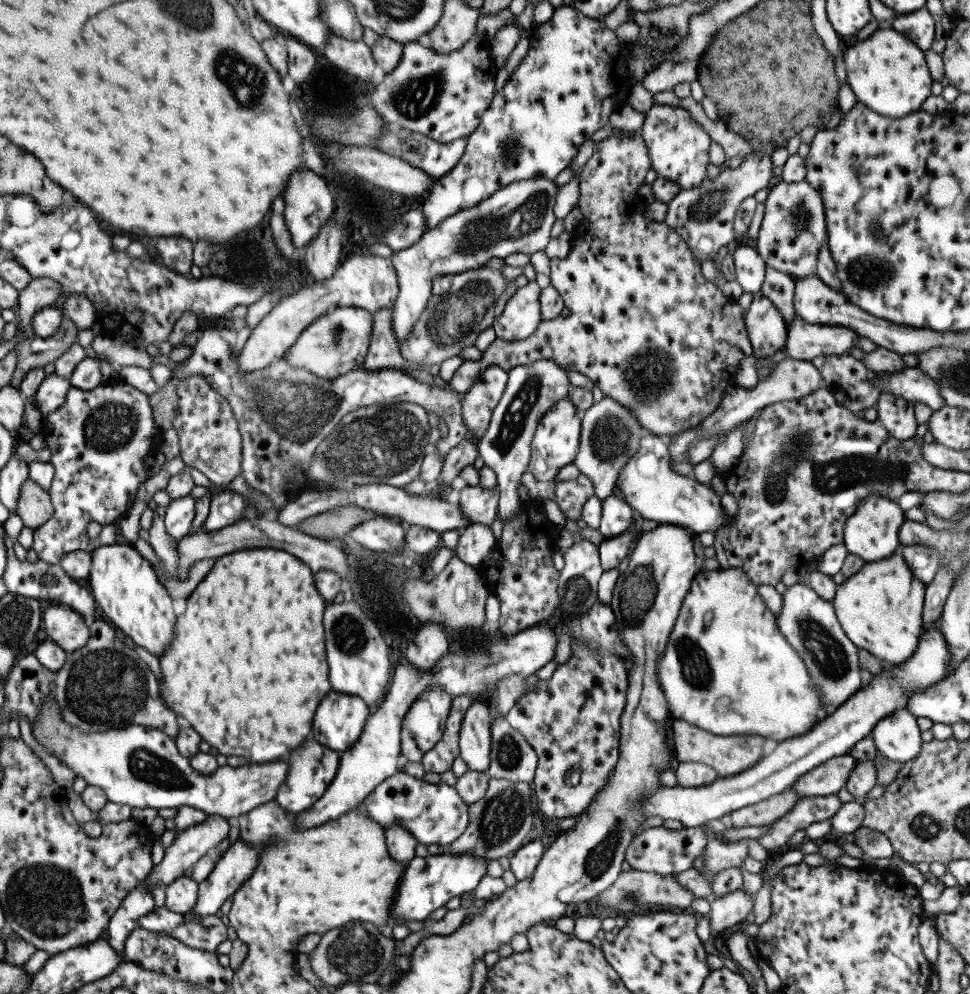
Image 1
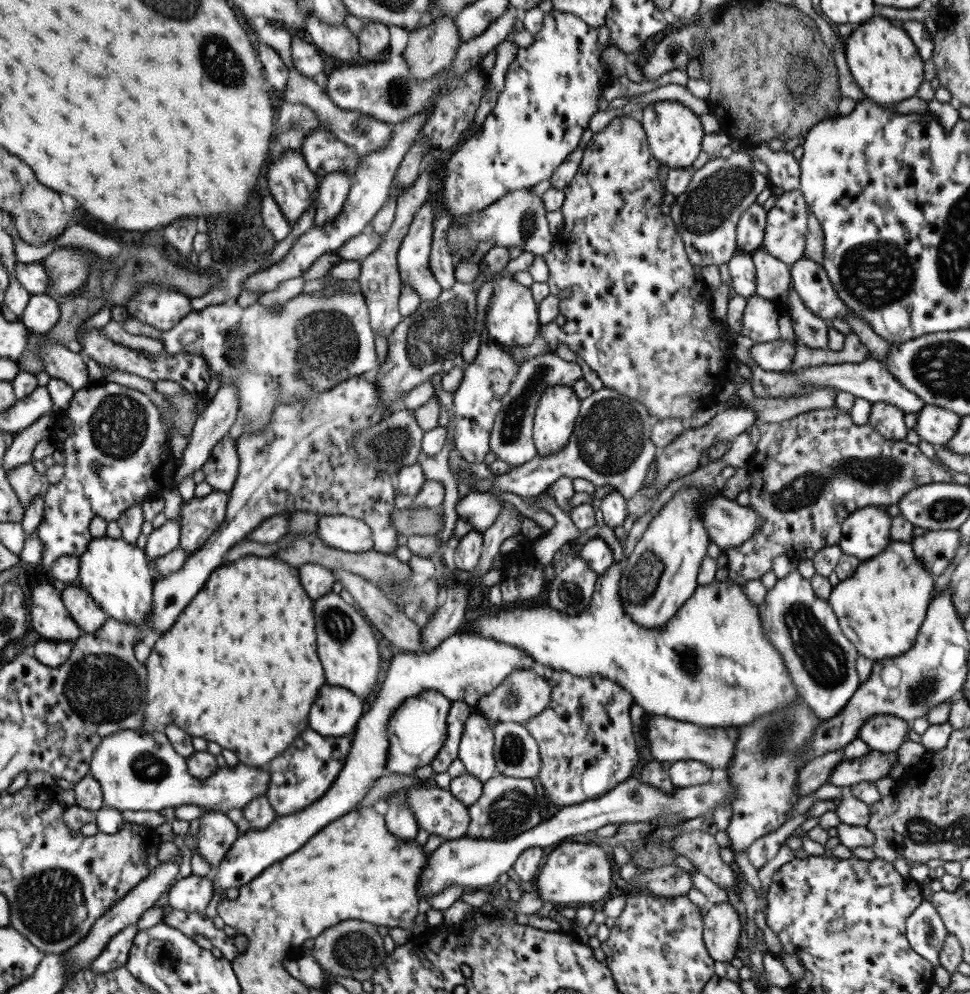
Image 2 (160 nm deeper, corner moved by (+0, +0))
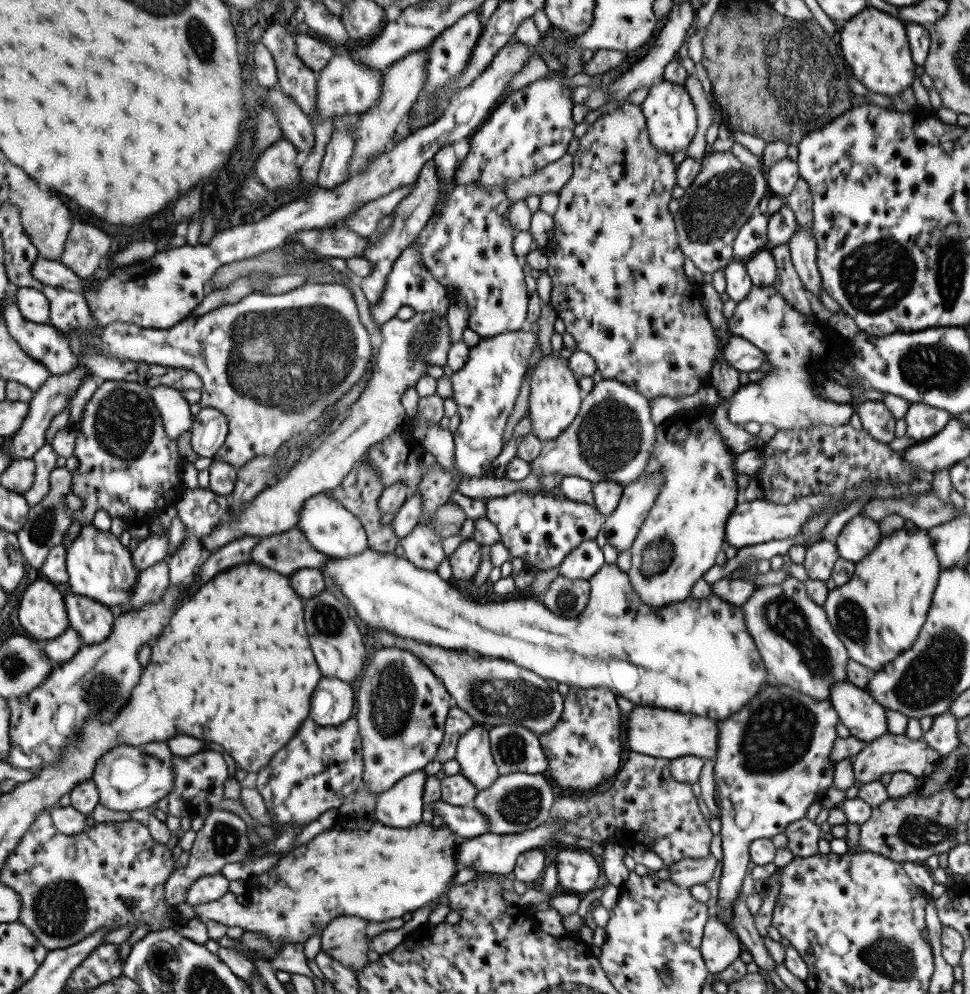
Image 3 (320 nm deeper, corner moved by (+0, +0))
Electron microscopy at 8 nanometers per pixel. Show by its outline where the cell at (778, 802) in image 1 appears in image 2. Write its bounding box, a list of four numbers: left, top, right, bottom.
[796,749,844,798]

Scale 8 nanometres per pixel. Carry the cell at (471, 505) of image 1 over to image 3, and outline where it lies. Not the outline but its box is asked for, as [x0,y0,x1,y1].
[528,378,654,486]

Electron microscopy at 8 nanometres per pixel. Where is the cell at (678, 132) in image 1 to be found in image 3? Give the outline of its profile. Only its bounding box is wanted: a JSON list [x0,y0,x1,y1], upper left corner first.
[641,80,696,154]

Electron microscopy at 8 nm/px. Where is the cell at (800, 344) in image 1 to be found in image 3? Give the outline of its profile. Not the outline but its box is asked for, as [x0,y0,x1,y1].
[722,335,766,373]

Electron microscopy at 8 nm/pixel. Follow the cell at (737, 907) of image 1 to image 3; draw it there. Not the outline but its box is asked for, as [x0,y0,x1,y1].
[700,915,743,976]

